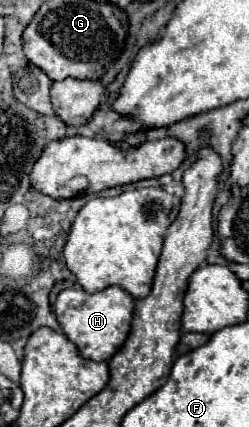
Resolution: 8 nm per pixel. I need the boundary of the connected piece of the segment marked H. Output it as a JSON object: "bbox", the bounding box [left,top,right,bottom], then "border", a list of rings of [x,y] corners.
{"bbox":[53,287,135,361],"border":[[[107,287],[97,293],[83,289],[65,289],[59,293],[53,309],[63,327],[63,333],[79,347],[81,355],[93,361],[109,361],[131,333],[135,297],[121,287]]]}

